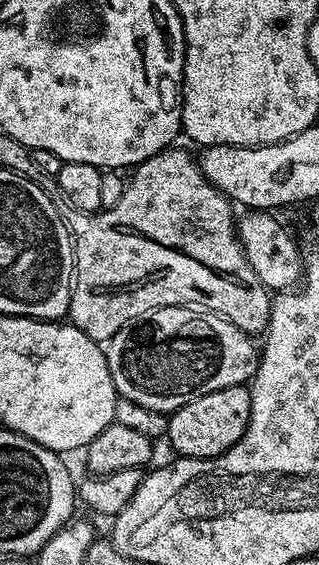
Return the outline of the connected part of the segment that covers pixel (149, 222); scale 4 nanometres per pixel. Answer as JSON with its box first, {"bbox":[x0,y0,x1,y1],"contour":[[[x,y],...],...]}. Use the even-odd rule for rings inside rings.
{"bbox":[64,146,272,342],"contour":[[[171,146],[164,152],[157,152],[152,158],[148,158],[144,163],[137,165],[129,177],[124,194],[120,202],[111,208],[102,208],[91,214],[89,212],[79,212],[77,208],[67,207],[64,212],[64,219],[69,225],[70,234],[73,237],[74,245],[74,275],[72,277],[72,287],[70,290],[70,310],[68,313],[69,323],[75,324],[81,332],[88,334],[88,338],[99,342],[111,340],[119,332],[123,324],[129,324],[132,320],[137,320],[139,316],[145,316],[148,312],[153,312],[155,308],[173,308],[175,306],[197,306],[199,309],[216,312],[219,316],[232,322],[241,332],[254,338],[265,333],[266,327],[270,325],[270,306],[272,296],[268,289],[261,284],[256,271],[246,260],[245,250],[239,240],[239,229],[236,227],[236,215],[232,209],[232,201],[224,193],[219,192],[210,184],[208,178],[202,172],[199,161],[193,156],[190,157],[184,149],[179,146]]]}

